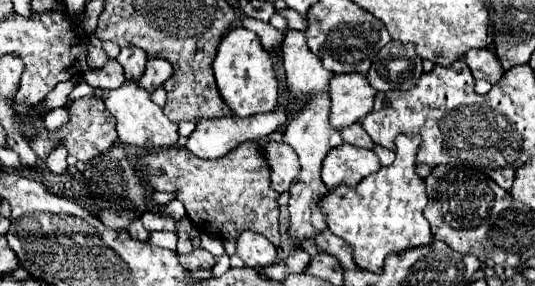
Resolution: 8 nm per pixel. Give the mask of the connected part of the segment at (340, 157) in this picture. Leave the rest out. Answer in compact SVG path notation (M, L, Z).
M342 144L332 148L322 162L322 180L328 190L348 184L354 186L364 176L380 168L378 156L368 148L358 148L352 144Z

